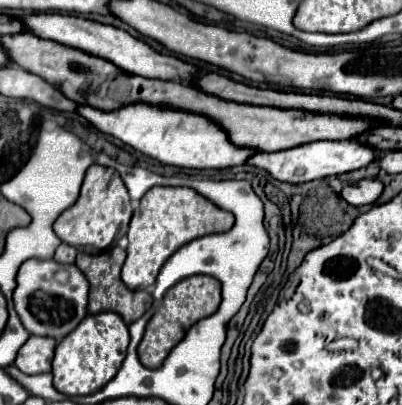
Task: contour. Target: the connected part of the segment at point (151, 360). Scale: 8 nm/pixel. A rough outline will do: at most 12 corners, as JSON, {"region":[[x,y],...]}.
{"region":[[208,275],[176,283],[138,345],[156,369],[200,319],[220,307]]}

